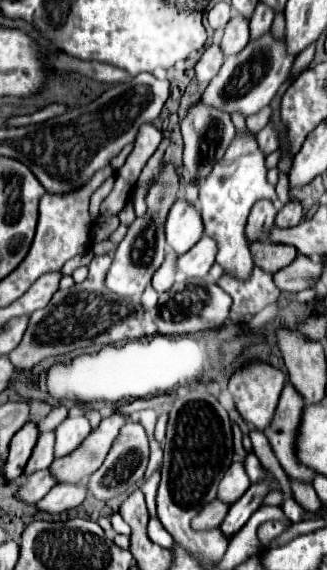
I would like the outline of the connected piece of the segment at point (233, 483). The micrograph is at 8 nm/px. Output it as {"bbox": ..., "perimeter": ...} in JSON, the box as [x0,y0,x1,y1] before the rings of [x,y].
{"bbox":[217,460,251,504],"perimeter":[[[235,460],[229,466],[223,482],[219,482],[219,494],[217,494],[217,498],[223,500],[223,502],[227,502],[227,504],[233,504],[233,502],[237,502],[245,494],[245,490],[249,486],[251,486],[251,480],[249,480],[249,476],[245,472],[243,462]]]}

